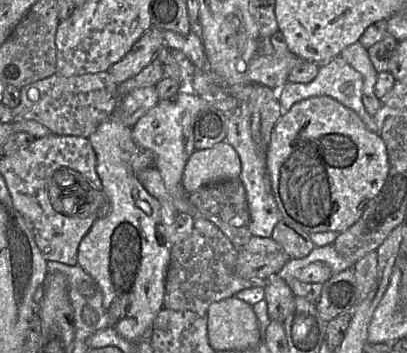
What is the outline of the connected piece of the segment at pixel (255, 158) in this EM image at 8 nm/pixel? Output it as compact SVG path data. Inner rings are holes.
M240 104L238 110L234 110L233 113L227 113L227 123L226 141L237 151L241 160L239 179L246 189L251 215L251 233L253 236L272 237L275 225L283 219L283 215L272 190L272 183L267 170L266 153L256 145L252 138L251 114L245 106Z

